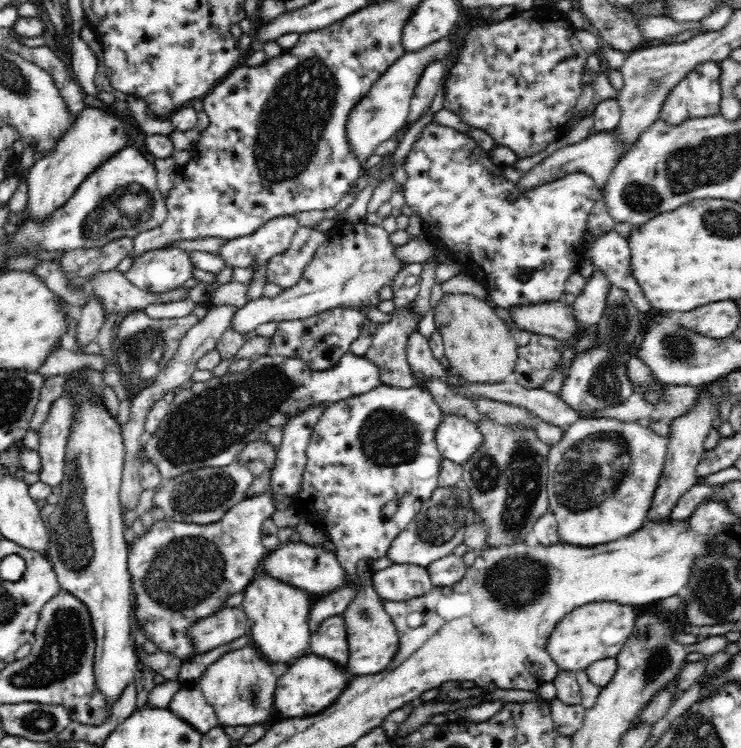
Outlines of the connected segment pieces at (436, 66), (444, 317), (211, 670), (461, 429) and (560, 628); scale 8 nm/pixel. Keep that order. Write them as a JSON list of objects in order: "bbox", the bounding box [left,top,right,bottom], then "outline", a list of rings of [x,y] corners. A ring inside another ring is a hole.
[{"bbox":[406,61,445,126],"outline":[[[445,61],[431,62],[426,69],[424,76],[416,85],[408,112],[406,123],[408,126],[416,123],[424,114],[428,113],[428,108],[436,98],[438,88],[442,85],[444,75]]]},{"bbox":[434,294,520,385],"outline":[[[468,294],[444,295],[435,311],[434,321],[442,333],[444,356],[464,382],[476,385],[502,383],[506,376],[515,372],[520,346],[511,328],[496,316],[487,302]]]},{"bbox":[198,645,277,726],"outline":[[[251,645],[222,654],[200,677],[198,686],[204,698],[214,706],[216,718],[226,726],[260,725],[273,716],[272,702],[277,676],[272,663]]]},{"bbox":[435,415,485,465],"outline":[[[445,415],[438,425],[435,439],[438,450],[445,459],[462,465],[469,460],[485,441],[475,422],[462,416]]]},{"bbox":[546,602,636,671],"outline":[[[590,602],[578,606],[554,626],[546,642],[548,656],[560,671],[582,670],[597,660],[614,658],[635,629],[636,617],[634,606],[619,602]]]}]

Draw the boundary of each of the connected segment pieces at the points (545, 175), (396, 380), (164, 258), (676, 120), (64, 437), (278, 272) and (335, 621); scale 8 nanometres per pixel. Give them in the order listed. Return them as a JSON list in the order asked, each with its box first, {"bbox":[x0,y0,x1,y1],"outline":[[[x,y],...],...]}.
[{"bbox":[510,131,622,198],"outline":[[[614,131],[589,135],[583,141],[578,142],[578,144],[568,144],[568,146],[556,150],[543,162],[526,171],[526,174],[514,184],[514,192],[512,192],[510,198],[514,195],[521,195],[535,186],[556,180],[576,170],[582,170],[589,174],[599,188],[602,188],[606,184],[606,178],[612,172],[612,168],[619,161],[618,158],[622,157],[620,154],[622,154],[622,149],[620,149],[620,145],[616,141],[616,133]]]},{"bbox":[363,304,424,388],"outline":[[[412,304],[397,308],[397,310],[398,312],[394,312],[388,322],[384,322],[385,324],[378,326],[376,332],[374,332],[374,336],[371,338],[371,348],[368,348],[368,352],[363,357],[378,367],[380,384],[402,388],[416,387],[416,381],[412,377],[412,369],[408,365],[406,349],[410,336],[414,332],[419,332],[420,317],[424,315],[418,313],[416,307],[412,307]]]},{"bbox":[124,245,195,293],"outline":[[[171,245],[142,253],[124,276],[143,292],[164,293],[182,287],[195,269],[188,253]]]},{"bbox":[660,60,722,126],"outline":[[[708,60],[698,64],[683,79],[680,79],[680,82],[671,90],[665,100],[664,110],[660,111],[660,119],[668,125],[676,126],[690,119],[711,117],[720,113],[722,100],[721,76],[722,69],[720,69],[718,62]]]},{"bbox":[38,391,74,486],"outline":[[[64,391],[52,404],[48,418],[40,428],[38,452],[40,455],[40,481],[58,486],[64,476],[64,448],[68,442],[74,419],[73,400]]]},{"bbox":[267,225,328,289],"outline":[[[300,225],[288,250],[272,256],[267,262],[267,283],[282,286],[284,289],[296,285],[316,248],[326,242],[327,235],[328,232],[318,232],[309,226]]]},{"bbox":[309,615,349,671],"outline":[[[341,615],[326,620],[311,634],[309,652],[334,661],[340,669],[346,671],[349,661],[346,631]]]}]

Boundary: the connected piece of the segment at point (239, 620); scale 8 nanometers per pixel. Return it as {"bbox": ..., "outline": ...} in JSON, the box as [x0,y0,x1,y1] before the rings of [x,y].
{"bbox":[185,607,250,654],"outline":[[[222,607],[190,625],[185,634],[196,654],[230,644],[249,635],[250,621],[242,608]]]}

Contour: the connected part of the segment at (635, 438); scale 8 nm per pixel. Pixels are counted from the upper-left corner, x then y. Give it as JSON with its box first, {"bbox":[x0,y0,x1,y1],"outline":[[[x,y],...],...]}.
{"bbox":[547,417,668,548],"outline":[[[596,417],[578,419],[567,427],[560,442],[549,450],[547,460],[549,510],[556,519],[559,542],[592,548],[615,542],[640,530],[645,524],[658,478],[662,474],[668,445],[667,437],[637,422]]]}

